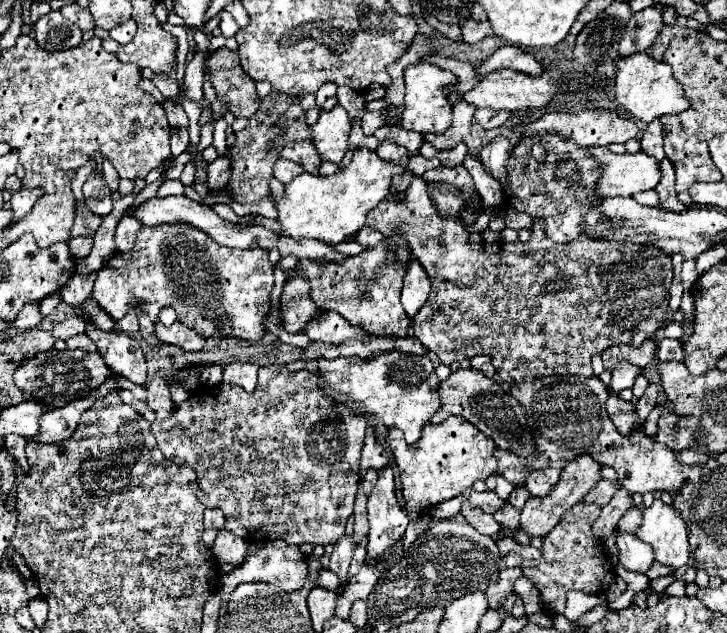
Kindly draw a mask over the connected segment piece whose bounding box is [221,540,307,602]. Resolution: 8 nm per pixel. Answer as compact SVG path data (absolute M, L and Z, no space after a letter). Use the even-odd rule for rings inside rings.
M267 540L267 542L261 542L247 556L247 560L243 562L243 568L237 568L235 572L223 576L221 598L223 598L223 602L227 602L233 588L241 582L265 582L265 584L275 584L275 586L283 588L285 592L295 592L303 586L305 578L307 578L307 558L299 552L299 548L293 544L287 544L283 540Z

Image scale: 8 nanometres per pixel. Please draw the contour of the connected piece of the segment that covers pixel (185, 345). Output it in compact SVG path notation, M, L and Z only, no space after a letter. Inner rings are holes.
M161 322L155 324L155 334L159 336L159 340L163 340L165 344L175 344L187 352L199 352L205 346L205 340L199 338L199 334L179 322L175 322L173 326L165 328Z

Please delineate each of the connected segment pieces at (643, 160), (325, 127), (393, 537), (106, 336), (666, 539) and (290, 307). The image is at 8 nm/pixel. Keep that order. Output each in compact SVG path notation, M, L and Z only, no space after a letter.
M589 148L589 150L595 156L595 160L599 160L599 164L603 166L601 180L597 184L597 192L603 198L607 198L607 196L633 196L643 190L653 190L661 180L659 162L653 156L647 156L645 152L619 156L619 154L613 154L609 148Z
M335 104L333 110L323 110L317 124L311 126L313 130L313 144L323 160L339 164L349 150L349 132L351 132L351 118L347 110Z
M389 466L379 470L379 480L369 496L367 510L371 524L367 550L371 556L381 556L405 534L405 528L409 524L407 512L395 498L395 480Z
M83 316L83 322L87 328L85 334L97 344L97 350L101 352L105 364L111 366L115 374L125 376L133 384L147 382L147 362L135 338L127 334L113 334L113 332L95 328L87 316Z
M655 500L651 508L643 510L643 526L635 534L639 540L655 548L655 560L665 566L683 568L689 564L687 524L675 506Z
M295 274L289 278L281 294L281 312L287 332L303 332L305 324L319 312L307 292L307 280L299 280Z

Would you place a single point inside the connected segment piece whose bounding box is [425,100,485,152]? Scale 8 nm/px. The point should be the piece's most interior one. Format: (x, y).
(464, 128)

